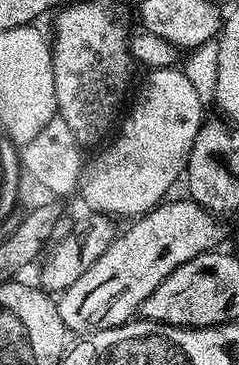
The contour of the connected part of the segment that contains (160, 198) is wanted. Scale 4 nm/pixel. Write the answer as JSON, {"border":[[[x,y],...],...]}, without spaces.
{"border":[[[179,66],[175,67],[157,67],[155,69],[149,70],[148,75],[144,79],[144,84],[140,87],[140,92],[136,95],[136,100],[132,103],[132,108],[127,111],[123,116],[122,122],[119,124],[118,130],[115,132],[116,140],[105,149],[101,155],[96,155],[92,160],[88,159],[87,162],[83,164],[83,171],[80,175],[80,184],[78,188],[78,195],[85,199],[89,203],[91,210],[93,212],[100,212],[104,215],[111,217],[119,217],[118,215],[132,215],[128,217],[139,217],[145,215],[148,211],[153,211],[155,207],[160,206],[161,203],[165,202],[169,198],[168,190],[176,183],[176,178],[178,180],[185,174],[185,167],[187,165],[187,159],[190,157],[191,146],[195,143],[195,137],[198,135],[198,131],[201,126],[203,126],[206,120],[206,105],[198,97],[198,93],[194,90],[194,85],[190,85],[190,77],[186,77],[186,73]]]}

